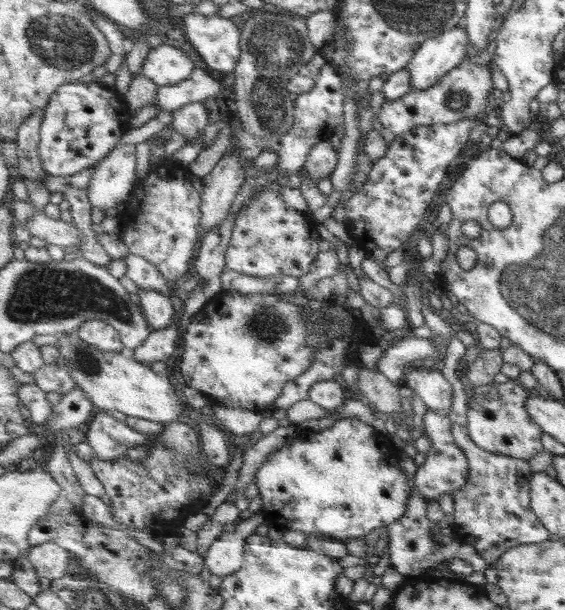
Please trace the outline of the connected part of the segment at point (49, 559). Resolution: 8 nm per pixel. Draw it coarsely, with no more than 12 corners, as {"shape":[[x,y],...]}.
{"shape":[[57,543],[32,546],[40,577],[53,581],[70,569],[70,552]]}

